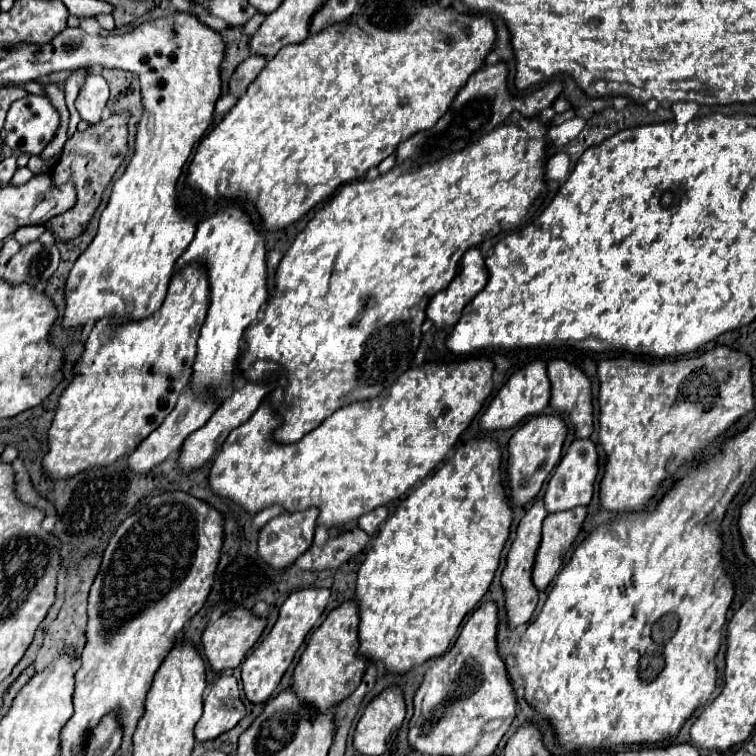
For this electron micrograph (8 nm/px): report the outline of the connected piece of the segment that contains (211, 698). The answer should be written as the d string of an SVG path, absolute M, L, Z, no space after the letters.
M220 675L208 697L204 699L204 713L196 723L194 735L200 743L212 741L222 733L236 727L236 723L246 715L244 703L240 699L238 683L232 675Z

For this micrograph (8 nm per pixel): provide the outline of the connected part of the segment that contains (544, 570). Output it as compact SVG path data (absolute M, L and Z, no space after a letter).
M586 507L548 515L542 527L542 541L532 567L532 581L538 591L544 591L562 567L564 555L570 551L580 527L586 519Z

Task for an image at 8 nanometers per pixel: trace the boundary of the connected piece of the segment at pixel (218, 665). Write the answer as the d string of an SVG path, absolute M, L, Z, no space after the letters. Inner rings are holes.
M232 609L228 613L224 613L218 621L208 625L202 633L202 649L204 649L204 655L206 655L212 671L222 673L224 669L236 669L242 663L242 659L246 657L246 653L252 649L252 645L260 639L264 627L266 627L266 619L256 617L248 609Z

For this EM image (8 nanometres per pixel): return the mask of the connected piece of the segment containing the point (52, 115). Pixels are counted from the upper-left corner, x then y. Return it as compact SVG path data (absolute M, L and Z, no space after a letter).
M28 95L10 105L6 117L6 143L28 155L40 155L54 137L60 117L48 97Z

